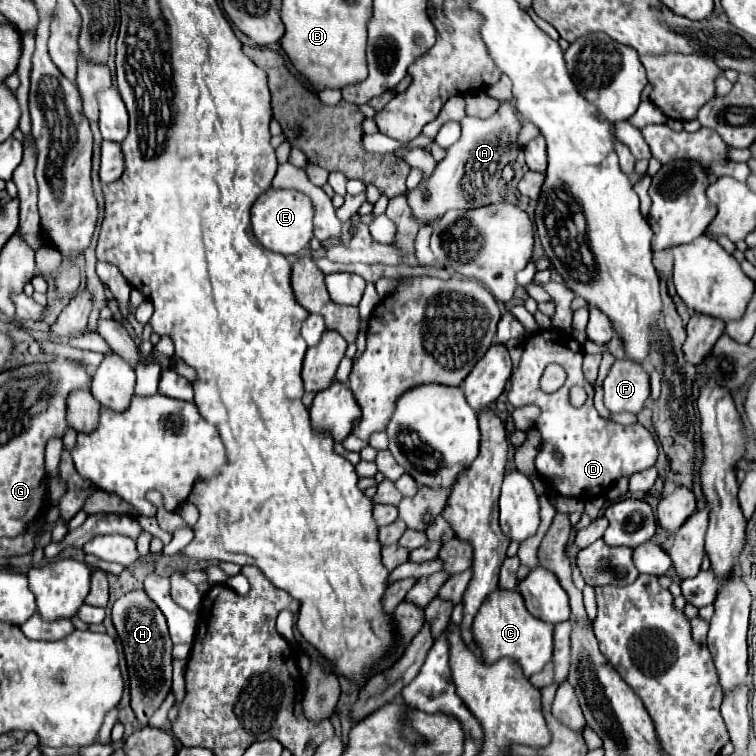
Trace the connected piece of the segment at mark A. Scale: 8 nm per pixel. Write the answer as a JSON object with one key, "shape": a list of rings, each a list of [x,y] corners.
{"shape":[[[512,101],[502,103],[500,109],[488,119],[464,117],[460,125],[462,137],[446,151],[446,157],[436,165],[434,173],[426,181],[418,183],[416,189],[406,193],[412,217],[420,225],[438,223],[450,209],[476,209],[482,205],[502,201],[498,183],[504,165],[512,161],[512,153],[516,153],[518,149],[514,141],[522,127],[514,103]]]}

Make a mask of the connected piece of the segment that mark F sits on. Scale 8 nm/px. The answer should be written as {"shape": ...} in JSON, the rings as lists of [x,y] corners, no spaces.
{"shape":[[[620,359],[610,367],[604,379],[604,405],[610,413],[634,413],[644,409],[644,401],[650,397],[648,373],[640,363]]]}

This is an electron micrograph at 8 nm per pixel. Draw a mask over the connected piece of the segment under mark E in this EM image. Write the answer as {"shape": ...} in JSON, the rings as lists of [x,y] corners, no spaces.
{"shape":[[[270,187],[266,193],[258,197],[252,207],[252,229],[258,241],[280,255],[296,255],[310,245],[314,237],[314,205],[308,197],[294,189],[274,189]]]}

